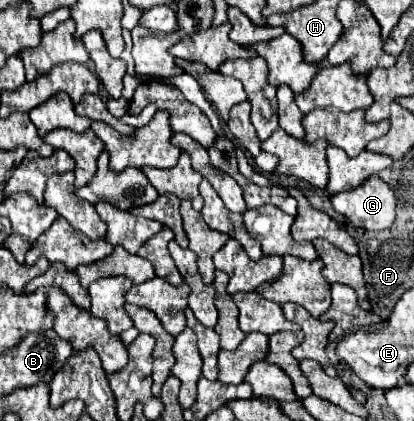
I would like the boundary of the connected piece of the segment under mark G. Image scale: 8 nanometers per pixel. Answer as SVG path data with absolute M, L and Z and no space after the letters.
M370 176L360 188L334 194L332 206L350 224L372 232L386 230L396 216L394 192L378 176Z

